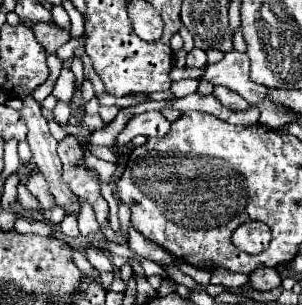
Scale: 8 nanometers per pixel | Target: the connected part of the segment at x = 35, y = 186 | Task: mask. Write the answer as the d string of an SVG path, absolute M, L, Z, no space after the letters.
M35 171L29 181L26 184L29 191L39 199L41 207L49 209L49 207L55 207L55 201L53 201L53 195L49 191L48 183L39 171Z

